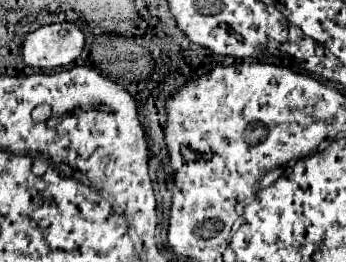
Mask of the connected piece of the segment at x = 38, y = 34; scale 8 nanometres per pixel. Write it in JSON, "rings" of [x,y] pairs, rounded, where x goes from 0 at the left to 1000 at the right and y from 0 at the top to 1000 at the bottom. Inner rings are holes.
{"rings":[[[142,92],[84,122],[61,206],[84,260],[147,267],[228,221],[240,191],[240,122],[211,92]]]}

